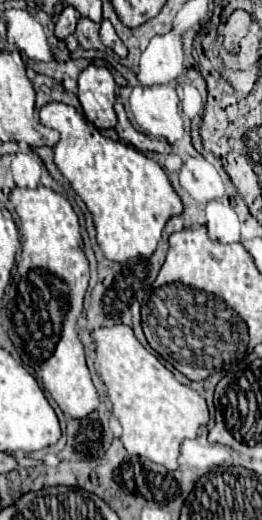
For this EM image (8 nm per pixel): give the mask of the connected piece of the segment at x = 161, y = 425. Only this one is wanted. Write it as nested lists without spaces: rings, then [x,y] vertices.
[[[103,327],[97,329],[97,333],[91,331],[91,337],[95,343],[101,377],[113,403],[113,415],[123,427],[121,441],[125,449],[131,455],[141,455],[167,467],[169,471],[175,471],[179,467],[177,457],[183,439],[193,439],[199,427],[209,421],[205,399],[197,391],[179,383],[175,375],[137,341],[131,327]]]

